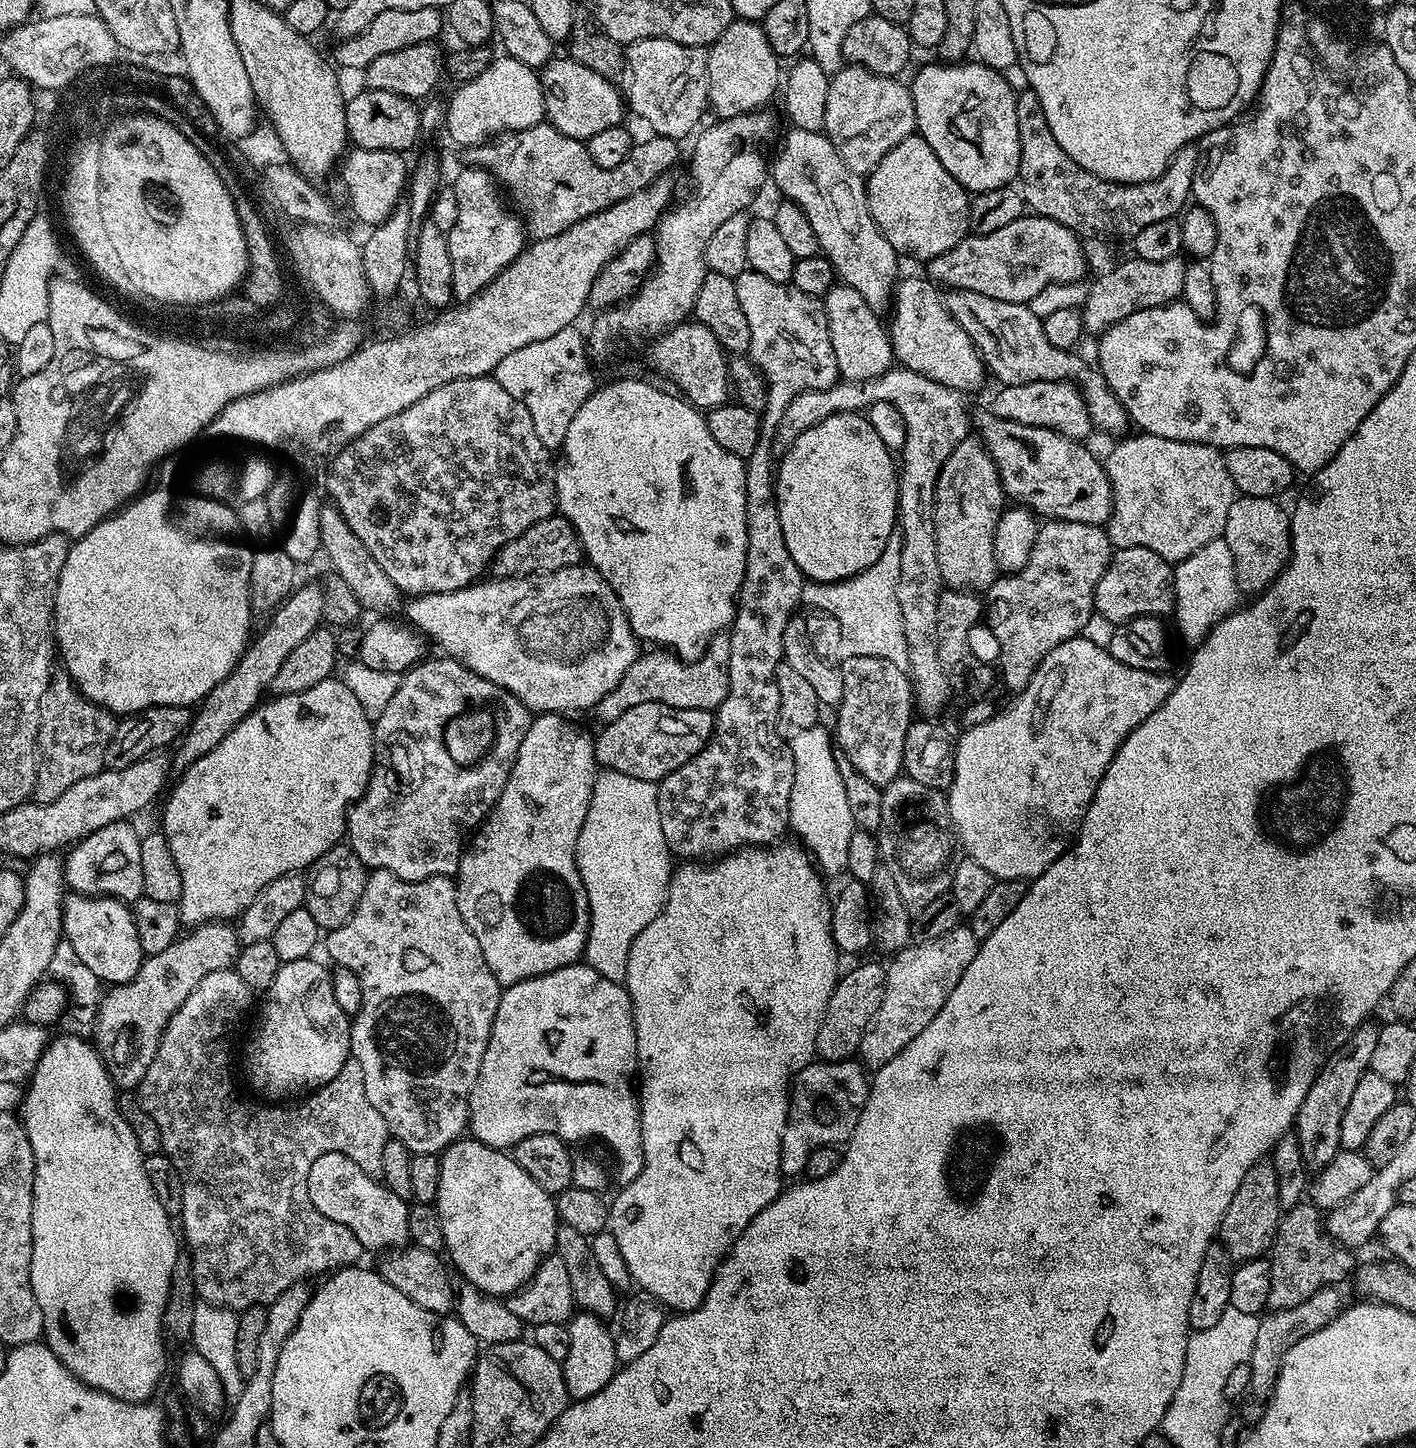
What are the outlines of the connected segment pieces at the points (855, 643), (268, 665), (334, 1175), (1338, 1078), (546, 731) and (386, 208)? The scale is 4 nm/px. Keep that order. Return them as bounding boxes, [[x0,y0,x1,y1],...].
[[804,531,908,656],[174,583,325,769],[308,1152,409,1250],[1294,1023,1381,1170],[454,714,598,986],[339,147,410,226]]

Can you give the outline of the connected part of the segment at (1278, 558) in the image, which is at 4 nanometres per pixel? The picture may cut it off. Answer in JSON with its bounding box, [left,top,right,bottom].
[1222,495,1292,594]

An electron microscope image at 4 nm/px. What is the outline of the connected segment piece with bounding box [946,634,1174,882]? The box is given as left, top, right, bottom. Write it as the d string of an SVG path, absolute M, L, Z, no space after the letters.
M1081 634L1073 640L1054 646L1054 650L1050 650L1050 654L1042 658L1038 670L1034 670L1027 686L1015 693L1016 701L1013 704L1008 704L1005 708L1001 707L995 716L992 716L989 721L982 722L981 725L964 728L961 731L960 740L958 736L955 741L954 778L952 785L946 790L948 801L946 816L963 851L964 848L968 851L965 852L967 859L978 862L978 866L982 866L985 870L990 870L990 874L996 880L1031 882L1041 876L1063 852L1068 851L1072 841L1076 838L1076 833L1082 826L1086 810L1098 790L1098 782L1102 782L1102 774L1106 774L1114 754L1122 746L1124 739L1142 722L1146 722L1146 718L1150 718L1150 714L1154 714L1154 710L1158 710L1158 706L1162 706L1162 702L1166 702L1166 698L1172 693L1173 677L1168 677L1168 674L1164 672L1151 672L1134 666L1126 666L1126 662L1118 662L1118 658L1109 654L1103 643L1095 644L1086 637L1087 635Z

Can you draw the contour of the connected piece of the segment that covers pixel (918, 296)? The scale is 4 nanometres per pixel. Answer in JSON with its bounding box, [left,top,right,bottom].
[886,276,986,394]

